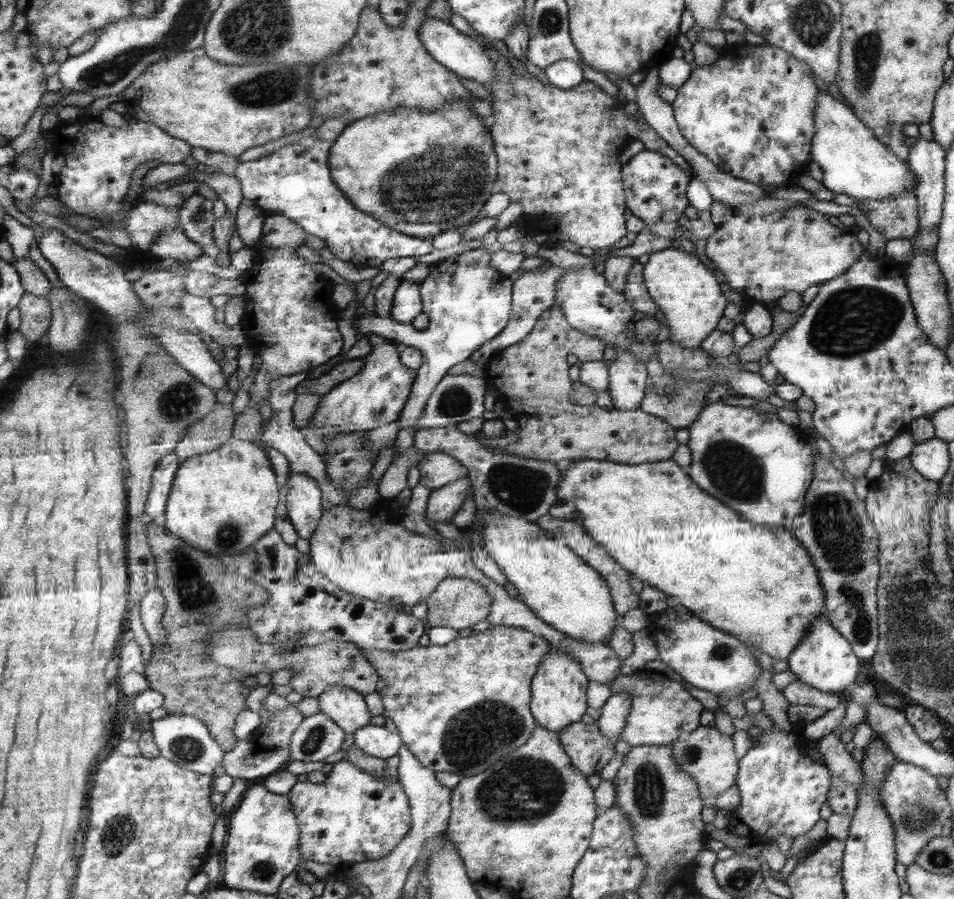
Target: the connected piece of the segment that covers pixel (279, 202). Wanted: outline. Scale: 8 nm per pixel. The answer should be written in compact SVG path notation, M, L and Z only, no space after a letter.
M315 135L302 137L295 143L279 147L263 157L241 162L234 176L241 182L243 198L250 198L251 202L256 202L264 213L279 213L289 217L307 234L319 237L339 260L351 262L356 267L379 267L381 262L388 258L409 258L427 254L433 248L431 238L421 239L395 232L394 229L355 208L350 200L342 195L337 185L334 184L333 177L330 176L329 150L331 143L319 140Z

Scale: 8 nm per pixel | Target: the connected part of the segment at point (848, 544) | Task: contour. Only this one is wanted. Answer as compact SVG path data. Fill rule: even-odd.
M817 449L815 453L815 470L810 486L805 494L805 504L802 514L791 523L794 536L812 558L812 563L818 570L820 583L824 590L825 619L834 625L842 637L849 641L850 648L860 659L871 658L878 644L878 532L872 523L871 516L865 511L864 500L854 493L854 485L848 482L838 472L827 458L823 458Z

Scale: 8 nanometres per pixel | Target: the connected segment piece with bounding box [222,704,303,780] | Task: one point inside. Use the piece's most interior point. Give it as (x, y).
(265, 751)

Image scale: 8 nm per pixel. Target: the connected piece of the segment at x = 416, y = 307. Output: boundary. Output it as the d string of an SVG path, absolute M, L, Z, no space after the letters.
M401 281L393 294L389 319L395 323L409 325L421 313L419 285L420 282Z

